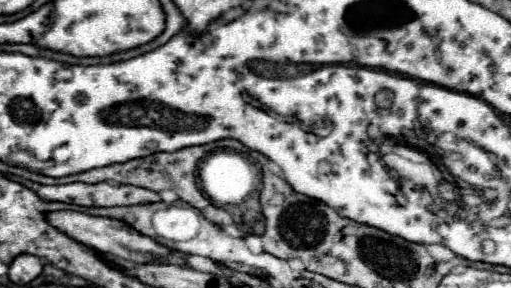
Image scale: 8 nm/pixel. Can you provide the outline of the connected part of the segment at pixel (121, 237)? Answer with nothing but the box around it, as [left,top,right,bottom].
[46,211,188,265]

